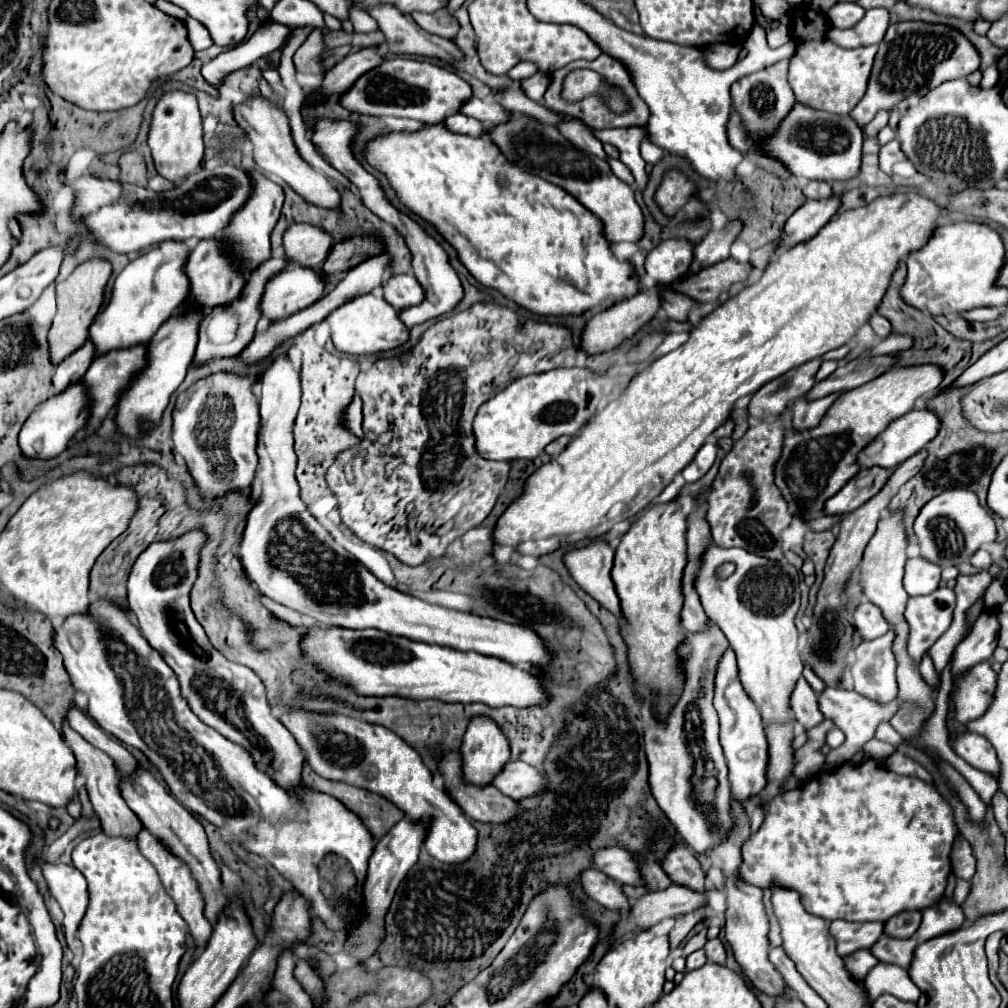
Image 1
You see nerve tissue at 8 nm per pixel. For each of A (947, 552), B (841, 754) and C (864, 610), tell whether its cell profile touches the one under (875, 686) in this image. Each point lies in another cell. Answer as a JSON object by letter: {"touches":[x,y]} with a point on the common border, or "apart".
{"A":"apart","B":{"touches":[871,699]},"C":{"touches":[877,636]}}

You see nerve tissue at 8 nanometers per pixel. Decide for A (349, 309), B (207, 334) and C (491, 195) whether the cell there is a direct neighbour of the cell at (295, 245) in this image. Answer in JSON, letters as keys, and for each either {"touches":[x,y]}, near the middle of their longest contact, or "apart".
{"A":"apart","B":{"touches":[286,259]},"C":"apart"}

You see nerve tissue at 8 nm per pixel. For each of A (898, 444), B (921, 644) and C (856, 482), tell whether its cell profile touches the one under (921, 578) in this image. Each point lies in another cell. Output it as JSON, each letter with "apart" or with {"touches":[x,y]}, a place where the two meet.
{"A":"apart","B":{"touches":[923,595]},"C":"apart"}

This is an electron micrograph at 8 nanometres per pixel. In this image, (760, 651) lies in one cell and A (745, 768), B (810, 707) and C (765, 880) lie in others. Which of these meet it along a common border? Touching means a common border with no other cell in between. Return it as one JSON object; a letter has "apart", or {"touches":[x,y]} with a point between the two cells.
{"A":{"touches":[761,718]},"B":{"touches":[790,699]},"C":{"touches":[772,798]}}

